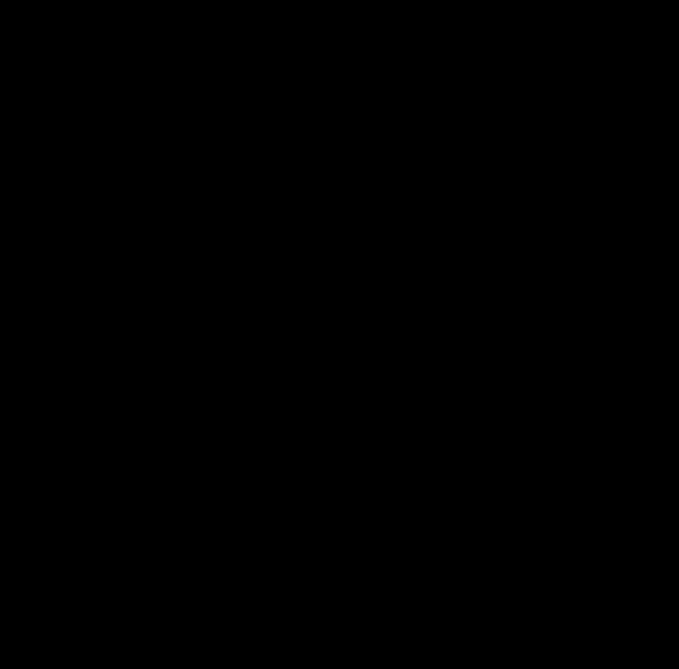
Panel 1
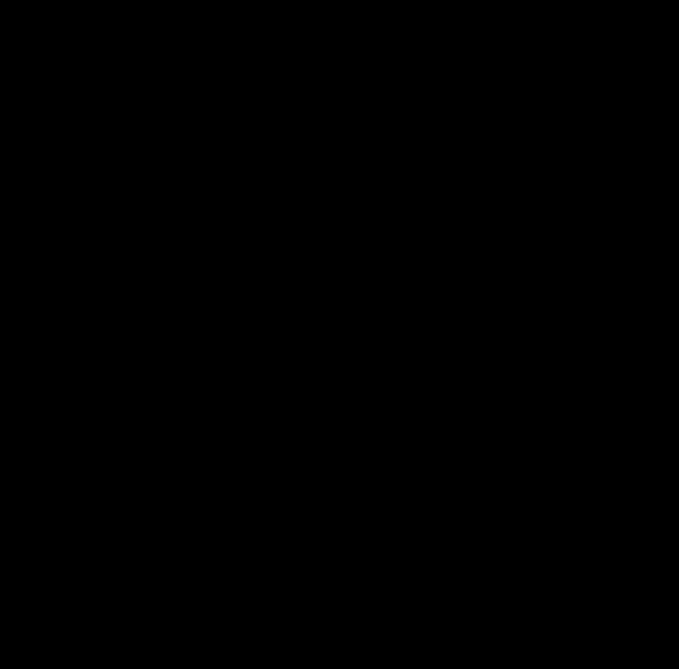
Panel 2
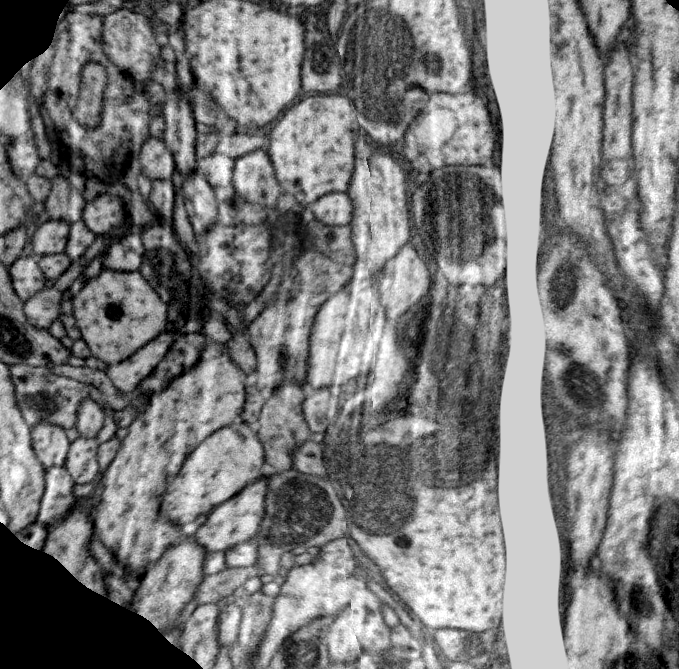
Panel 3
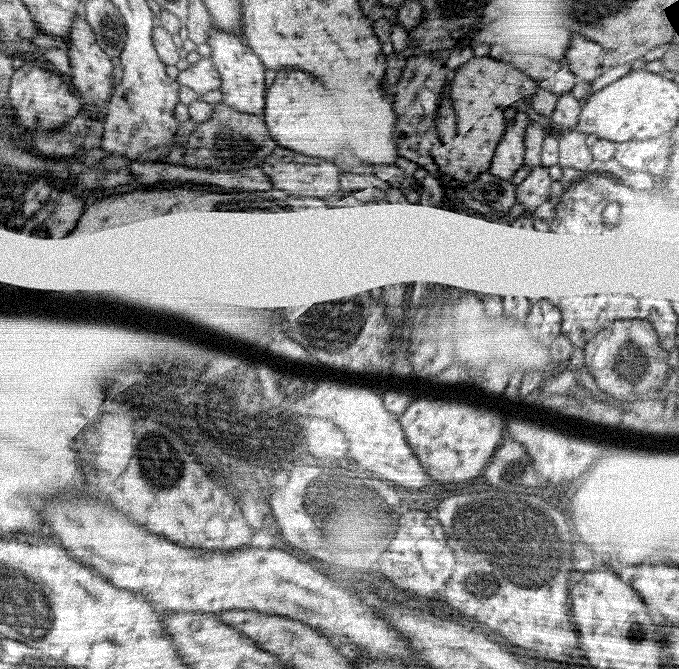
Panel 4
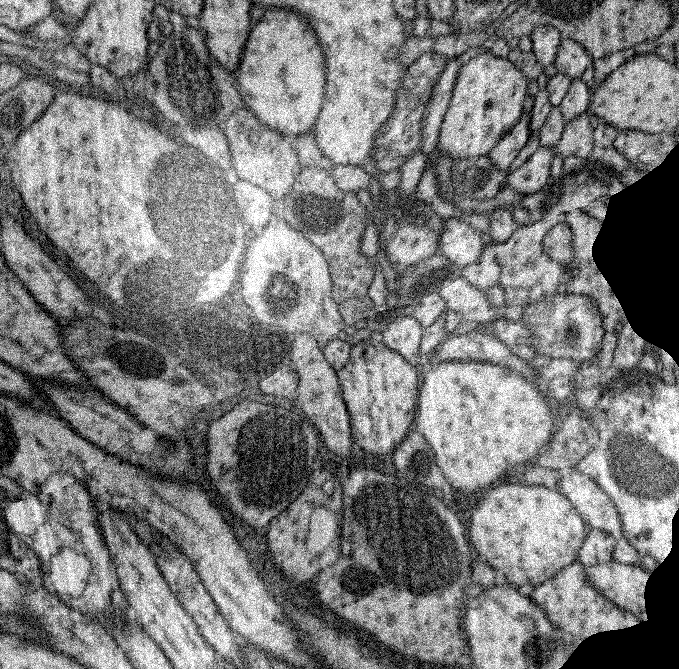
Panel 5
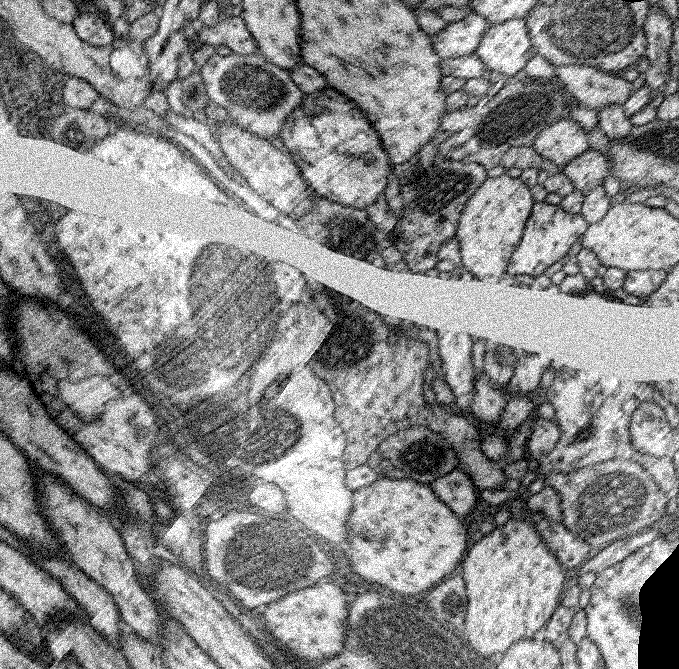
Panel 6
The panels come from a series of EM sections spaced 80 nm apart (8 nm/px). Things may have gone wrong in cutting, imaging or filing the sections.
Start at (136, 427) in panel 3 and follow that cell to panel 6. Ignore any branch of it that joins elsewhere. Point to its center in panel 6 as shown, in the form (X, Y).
(366, 51)

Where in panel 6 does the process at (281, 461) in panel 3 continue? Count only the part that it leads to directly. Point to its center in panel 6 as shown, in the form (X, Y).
(269, 172)

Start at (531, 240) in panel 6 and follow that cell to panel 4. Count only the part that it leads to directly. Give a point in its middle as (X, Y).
(509, 158)

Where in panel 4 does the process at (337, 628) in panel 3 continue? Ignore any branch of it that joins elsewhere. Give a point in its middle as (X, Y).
(93, 71)

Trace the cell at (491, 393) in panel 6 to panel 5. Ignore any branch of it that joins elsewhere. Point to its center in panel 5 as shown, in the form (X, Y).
(471, 303)

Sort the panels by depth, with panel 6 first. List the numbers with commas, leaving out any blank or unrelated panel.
6, 4, 5, 3

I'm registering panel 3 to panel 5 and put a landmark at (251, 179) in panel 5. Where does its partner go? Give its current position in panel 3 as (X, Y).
(309, 428)

